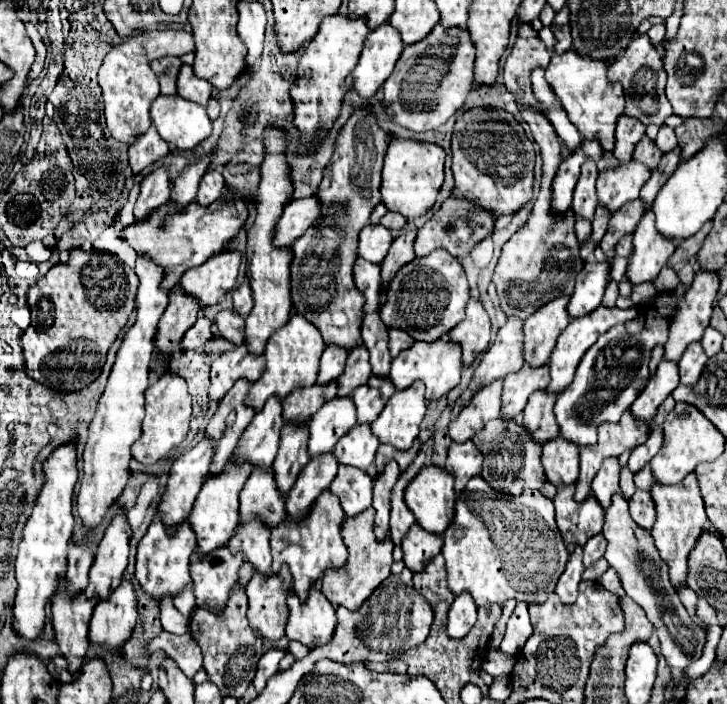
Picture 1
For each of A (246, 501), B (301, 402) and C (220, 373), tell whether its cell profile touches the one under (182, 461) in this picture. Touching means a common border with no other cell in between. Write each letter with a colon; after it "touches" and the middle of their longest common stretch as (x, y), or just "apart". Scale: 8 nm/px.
A: apart
B: apart
C: apart

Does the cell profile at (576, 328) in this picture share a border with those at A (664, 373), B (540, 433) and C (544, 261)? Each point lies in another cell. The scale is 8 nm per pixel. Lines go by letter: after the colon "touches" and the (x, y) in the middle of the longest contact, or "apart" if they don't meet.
A: apart
B: touches (551, 391)
C: apart

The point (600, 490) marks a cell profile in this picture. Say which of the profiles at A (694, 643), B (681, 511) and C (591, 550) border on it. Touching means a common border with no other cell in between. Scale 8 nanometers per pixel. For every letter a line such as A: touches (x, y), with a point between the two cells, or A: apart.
A: touches (611, 499)
B: apart
C: apart

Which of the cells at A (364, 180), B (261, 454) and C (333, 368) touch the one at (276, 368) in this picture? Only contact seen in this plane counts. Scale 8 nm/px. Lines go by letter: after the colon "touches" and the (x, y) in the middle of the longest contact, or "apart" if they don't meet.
A: touches (313, 325)
B: touches (268, 399)
C: touches (319, 363)

